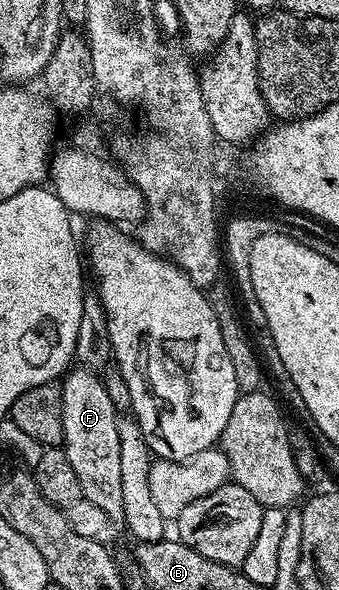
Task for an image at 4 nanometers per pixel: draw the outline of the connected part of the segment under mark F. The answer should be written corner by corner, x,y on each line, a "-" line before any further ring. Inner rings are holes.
82,366
70,369
61,380
62,386
62,430
63,449
73,472
81,486
81,498
100,507
111,520
122,521
124,516
124,503
122,501
121,487
121,440
118,437
117,420
118,410
107,394
104,381
92,370

